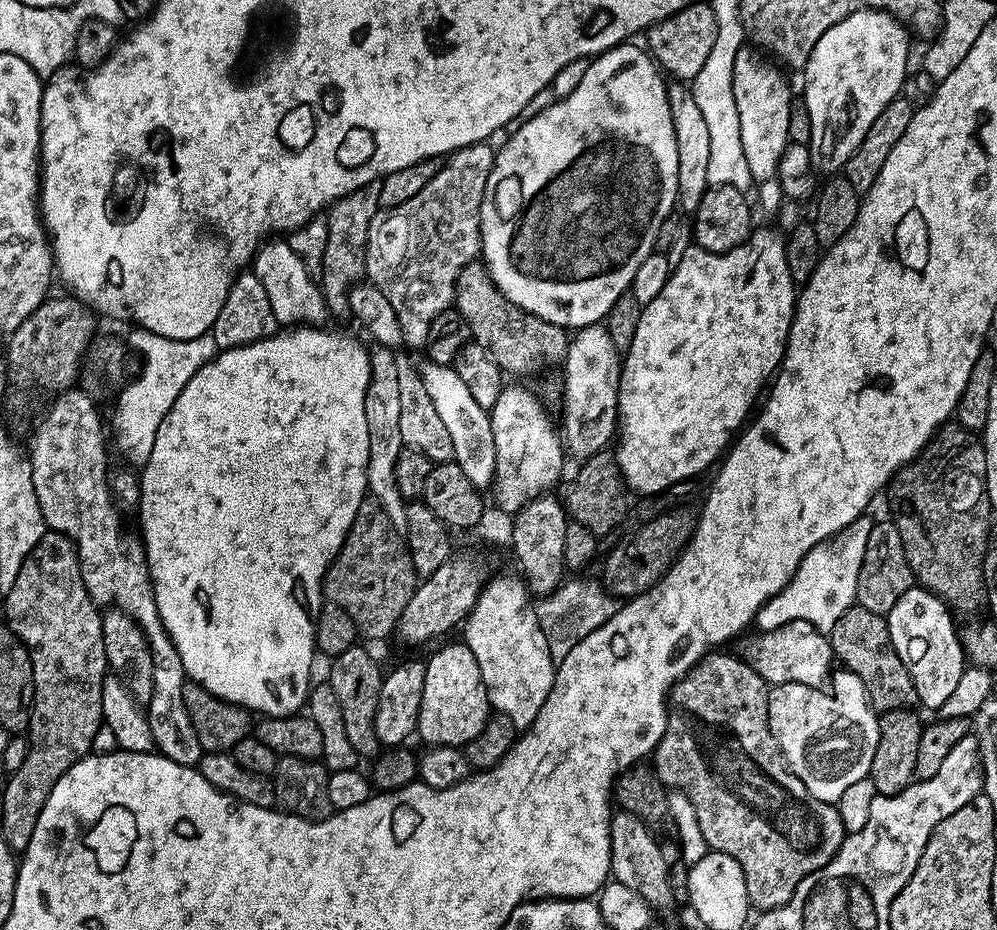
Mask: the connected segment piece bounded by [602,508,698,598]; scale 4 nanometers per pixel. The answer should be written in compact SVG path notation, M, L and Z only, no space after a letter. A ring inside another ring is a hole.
M672 508L653 520L648 520L633 536L624 536L608 552L604 560L602 581L617 598L640 596L661 580L677 556L688 546L696 528L697 513L688 508Z

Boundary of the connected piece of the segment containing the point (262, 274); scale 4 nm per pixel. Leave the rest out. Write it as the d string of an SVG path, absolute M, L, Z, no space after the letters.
M276 238L261 244L252 257L250 271L260 279L266 290L266 298L270 298L270 310L274 310L277 325L320 326L327 321L324 319L329 319L328 303L324 300L317 277L308 273L302 258L298 258L298 254L290 250L287 239Z

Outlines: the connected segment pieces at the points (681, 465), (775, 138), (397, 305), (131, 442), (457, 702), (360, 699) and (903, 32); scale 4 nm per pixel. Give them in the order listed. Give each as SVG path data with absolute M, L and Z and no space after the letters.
M757 227L747 240L729 252L718 253L695 246L685 247L682 262L669 271L668 281L662 290L650 303L641 307L641 317L638 318L633 341L630 342L622 356L620 389L617 392L618 442L620 440L620 445L616 448L614 459L620 475L624 477L625 485L633 493L664 492L667 488L672 488L675 484L680 484L683 480L688 480L691 476L706 471L712 463L715 465L725 455L726 449L733 443L734 433L749 419L756 395L760 391L760 395L765 391L766 385L773 379L781 360L784 359L784 347L788 345L788 331L792 325L792 313L796 310L797 295L797 285L792 283L790 270L786 266L784 240L772 228Z
M754 46L738 50L734 58L733 81L734 102L738 109L739 137L742 152L750 168L751 178L758 190L758 202L768 214L779 210L784 195L777 178L778 162L790 142L789 118L794 93L783 74L784 71L773 59Z
M471 144L451 153L410 202L383 209L370 222L364 271L390 300L408 348L427 345L430 322L453 307L462 266L481 255L480 207L496 160L490 145Z
M137 327L126 339L129 349L140 355L140 373L125 386L116 400L116 414L112 428L116 431L116 444L120 452L132 466L142 466L150 458L150 450L154 450L154 438L158 438L158 426L162 426L162 418L174 406L174 398L182 394L186 382L194 378L194 374L203 364L208 364L217 354L216 343L211 334L175 340L162 338L162 334L154 334L150 330Z
M457 642L440 648L432 657L426 660L426 686L422 690L422 706L418 714L416 732L428 746L441 744L447 748L460 748L468 744L482 730L482 726L490 715L488 688L482 682L482 670L478 670L478 662L474 654L470 654L467 644Z
M363 646L338 654L331 664L332 669L326 676L326 682L338 697L338 706L342 706L342 722L346 726L346 738L350 738L350 746L354 746L360 757L375 757L381 751L382 745L374 730L374 714L378 710L378 694L382 690L385 673L380 672L375 658Z
M857 7L842 22L830 26L822 38L818 38L818 46L804 63L804 93L802 99L806 110L810 110L810 130L812 142L812 166L817 173L836 174L843 169L844 164L858 150L862 138L866 138L866 130L874 126L874 118L886 110L892 100L901 95L900 87L908 76L908 40L910 33L899 20L889 12L878 8Z

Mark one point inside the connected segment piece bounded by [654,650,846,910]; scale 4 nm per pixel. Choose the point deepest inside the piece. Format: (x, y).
(718, 749)

